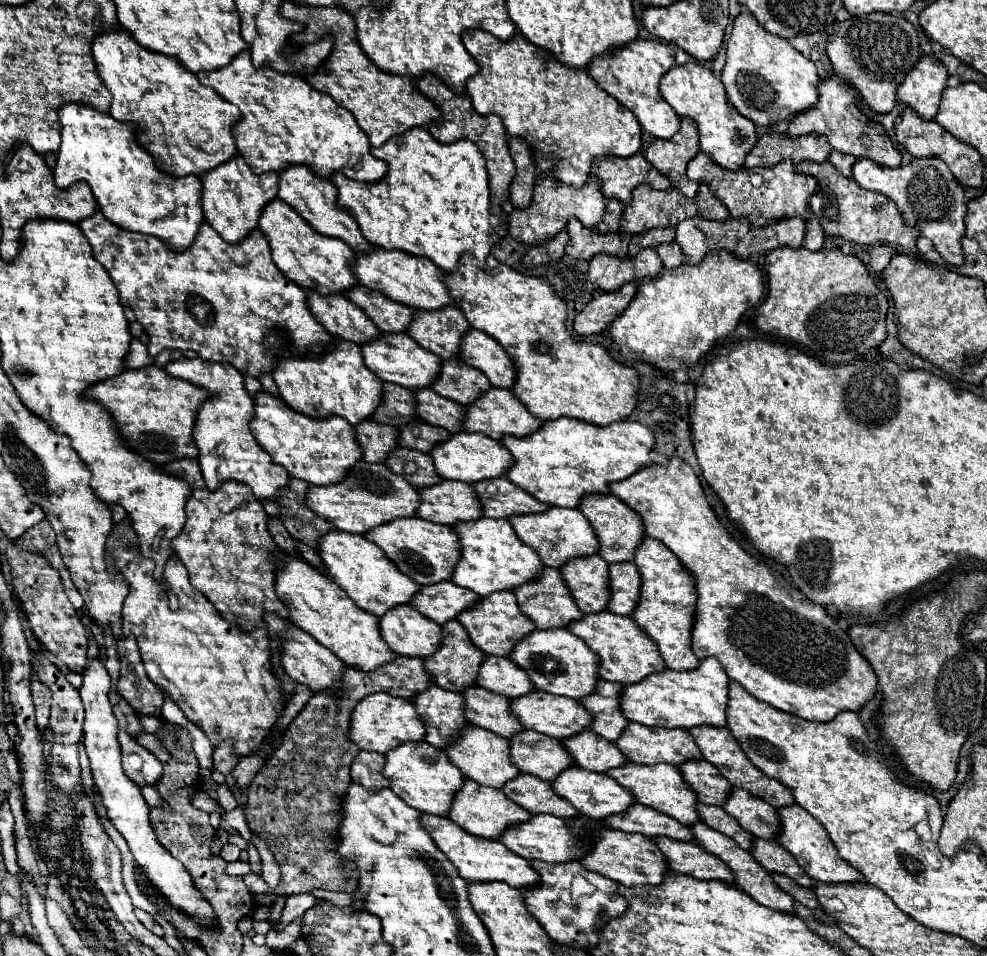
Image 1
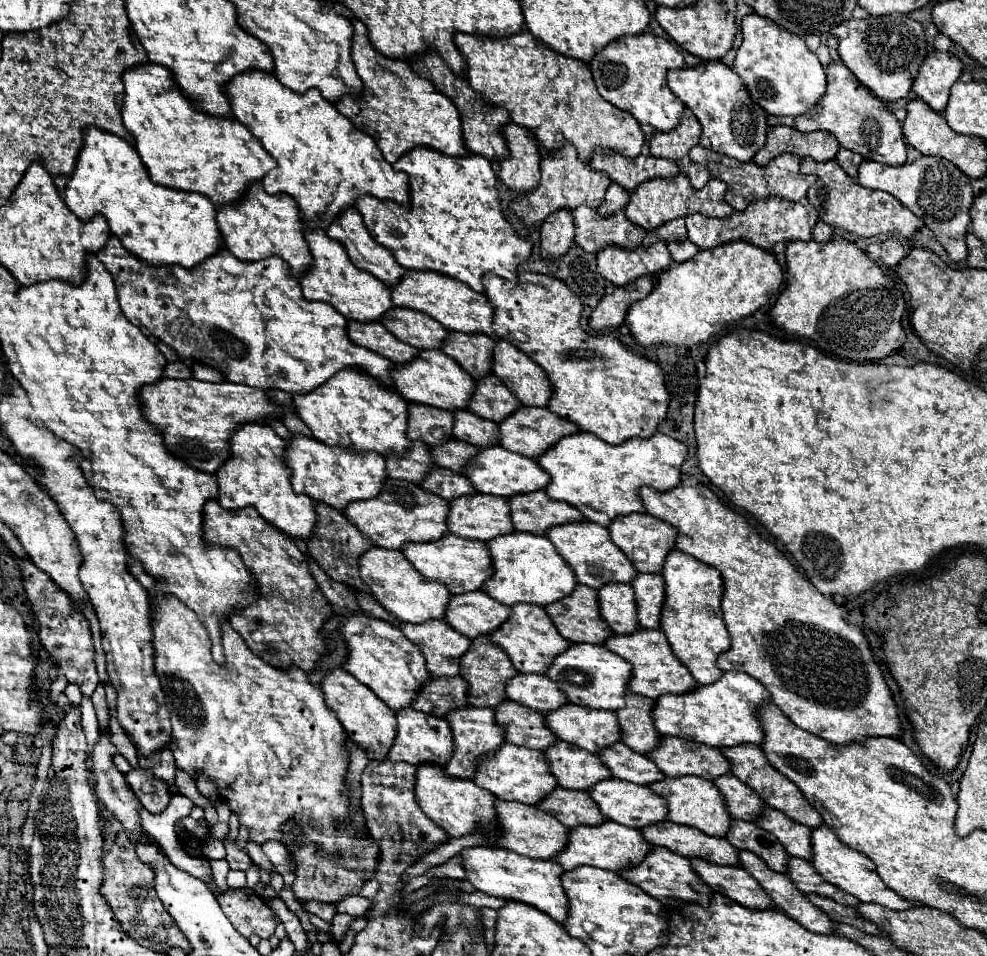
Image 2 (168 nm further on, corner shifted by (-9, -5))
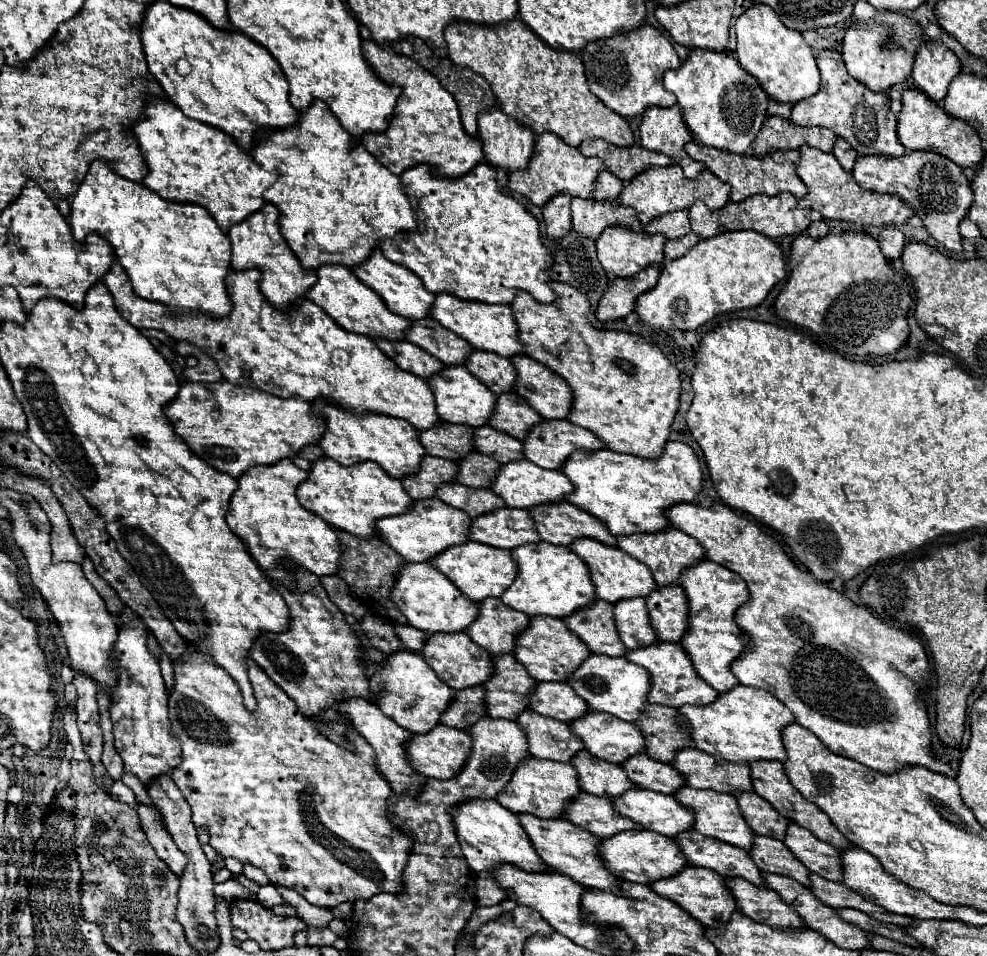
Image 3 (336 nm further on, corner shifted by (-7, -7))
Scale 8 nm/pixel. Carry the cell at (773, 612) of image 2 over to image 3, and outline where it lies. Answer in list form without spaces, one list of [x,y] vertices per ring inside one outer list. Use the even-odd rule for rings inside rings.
[[[681,502],[681,504],[675,504],[675,506],[671,506],[669,510],[665,510],[665,518],[669,520],[671,526],[675,526],[675,528],[679,528],[679,530],[683,530],[685,534],[689,534],[689,536],[695,538],[695,540],[703,546],[707,560],[713,560],[713,562],[717,562],[717,564],[729,568],[731,572],[737,572],[737,574],[745,580],[745,584],[747,584],[747,588],[749,588],[749,600],[747,600],[743,606],[739,606],[739,608],[737,608],[737,614],[735,614],[737,626],[739,626],[739,628],[745,632],[745,636],[749,638],[749,644],[747,644],[747,648],[743,650],[743,654],[741,654],[739,658],[735,658],[733,664],[731,664],[731,672],[737,676],[737,680],[739,680],[741,684],[747,684],[747,686],[755,686],[755,688],[763,688],[763,690],[773,692],[773,696],[775,696],[777,700],[781,700],[781,702],[793,712],[795,722],[801,724],[803,728],[807,728],[809,732],[813,732],[813,734],[815,734],[831,752],[835,752],[835,754],[841,754],[841,756],[845,756],[845,758],[853,758],[853,760],[857,760],[857,762],[861,762],[861,764],[865,764],[865,766],[869,766],[869,768],[873,768],[873,770],[879,770],[879,772],[893,772],[893,770],[897,770],[897,768],[901,768],[901,766],[907,766],[907,764],[919,764],[919,766],[927,766],[927,768],[933,770],[933,772],[943,772],[943,774],[947,774],[947,776],[955,776],[953,768],[951,768],[949,764],[937,760],[937,758],[931,754],[931,748],[929,748],[929,744],[931,744],[931,730],[929,730],[929,718],[927,718],[925,702],[921,700],[921,688],[923,688],[923,684],[925,684],[925,680],[927,680],[929,666],[927,666],[927,654],[925,654],[923,644],[919,642],[919,638],[913,638],[913,636],[909,636],[909,634],[905,634],[905,632],[901,632],[901,630],[897,630],[897,628],[891,628],[889,624],[885,624],[885,622],[881,622],[879,618],[875,618],[867,608],[853,604],[847,596],[843,596],[843,594],[831,590],[831,588],[829,588],[827,584],[823,584],[823,582],[817,582],[807,570],[801,570],[801,568],[783,552],[783,548],[781,548],[771,536],[767,536],[765,532],[761,532],[761,528],[759,528],[755,522],[751,522],[749,518],[737,514],[735,510],[731,510],[731,508],[725,506],[725,504],[719,504],[719,502],[713,502],[713,504],[715,504],[715,506],[705,508],[705,506],[697,504],[697,502]]]

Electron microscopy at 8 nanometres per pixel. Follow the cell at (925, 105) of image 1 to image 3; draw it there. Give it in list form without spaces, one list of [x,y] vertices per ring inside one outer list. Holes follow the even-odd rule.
[[[931,40],[919,46],[911,76],[915,80],[915,86],[939,104],[945,98],[951,80],[959,72],[961,64],[957,56],[947,46]]]

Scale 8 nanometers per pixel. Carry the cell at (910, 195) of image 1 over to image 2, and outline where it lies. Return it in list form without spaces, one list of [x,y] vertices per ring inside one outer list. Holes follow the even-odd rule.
[[[921,156],[915,162],[905,162],[901,166],[887,166],[873,160],[863,160],[859,166],[857,182],[865,188],[885,190],[893,194],[903,206],[907,206],[933,230],[937,242],[947,250],[951,260],[963,262],[967,258],[965,234],[971,224],[971,180],[955,164],[939,156]]]

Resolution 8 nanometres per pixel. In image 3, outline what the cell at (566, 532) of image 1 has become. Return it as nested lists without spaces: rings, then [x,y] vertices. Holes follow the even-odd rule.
[[[579,538],[569,546],[571,552],[575,552],[589,568],[591,580],[595,584],[595,594],[597,598],[605,600],[605,602],[619,602],[623,598],[633,598],[633,596],[647,596],[653,588],[657,588],[651,570],[641,564],[639,560],[631,558],[629,554],[621,552],[619,548],[613,546],[605,546],[593,538]]]

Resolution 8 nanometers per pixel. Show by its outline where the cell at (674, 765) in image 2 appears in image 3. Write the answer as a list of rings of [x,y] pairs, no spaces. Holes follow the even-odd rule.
[[[697,748],[677,750],[671,764],[675,766],[675,770],[681,772],[685,784],[691,788],[709,788],[729,794],[753,790],[747,764],[717,762],[713,756]]]

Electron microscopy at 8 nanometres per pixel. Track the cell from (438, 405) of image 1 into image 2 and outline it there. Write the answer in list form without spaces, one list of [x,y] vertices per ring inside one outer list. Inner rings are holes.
[[[457,410],[455,414],[455,438],[469,442],[477,448],[489,448],[499,444],[499,426],[491,420],[479,418],[469,410]]]

